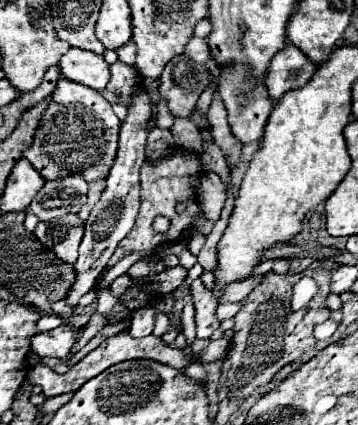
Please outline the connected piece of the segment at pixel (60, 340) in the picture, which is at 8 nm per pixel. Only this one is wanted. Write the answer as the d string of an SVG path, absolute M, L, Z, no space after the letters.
M62 324L48 332L36 332L34 338L30 340L30 346L38 356L56 356L56 358L68 360L74 342L76 338L72 328Z

